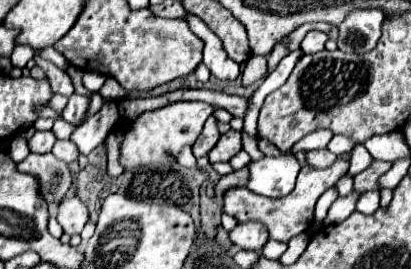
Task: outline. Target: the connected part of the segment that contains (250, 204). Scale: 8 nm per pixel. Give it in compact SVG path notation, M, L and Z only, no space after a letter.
M337 157L335 163L327 169L315 169L309 165L303 165L297 177L297 185L295 189L283 197L283 199L267 199L267 197L259 197L251 191L247 191L245 187L231 187L229 191L225 191L223 195L223 211L231 217L235 217L237 221L261 221L267 225L269 229L269 237L275 241L289 241L291 237L303 233L309 229L309 225L313 223L313 209L317 199L337 183L339 177L343 177L349 169L349 161L343 157Z

